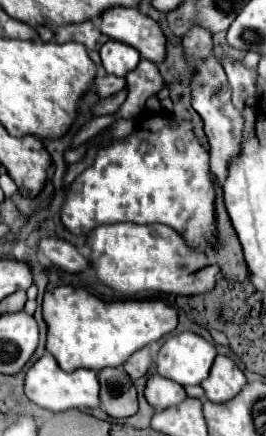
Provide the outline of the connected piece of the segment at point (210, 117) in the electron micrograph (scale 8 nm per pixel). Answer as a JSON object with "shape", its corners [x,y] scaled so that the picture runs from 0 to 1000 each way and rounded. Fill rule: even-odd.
{"shape":[[[726,62],[695,85],[688,85],[688,108],[703,122],[703,135],[733,154],[733,172],[718,186],[718,241],[726,250],[756,264],[763,287],[771,287],[771,310],[786,319],[786,356],[793,356],[793,392],[816,401],[816,411],[838,420],[861,392],[861,374],[876,360],[906,351],[906,328],[914,328],[914,264],[876,245],[868,236],[868,200],[853,190],[853,172],[831,154],[831,144],[801,131],[793,108],[801,89],[793,76]]]}

